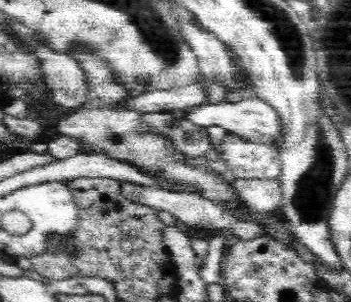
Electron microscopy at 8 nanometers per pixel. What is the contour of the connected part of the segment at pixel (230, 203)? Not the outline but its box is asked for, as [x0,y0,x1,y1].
[57,38,295,251]

